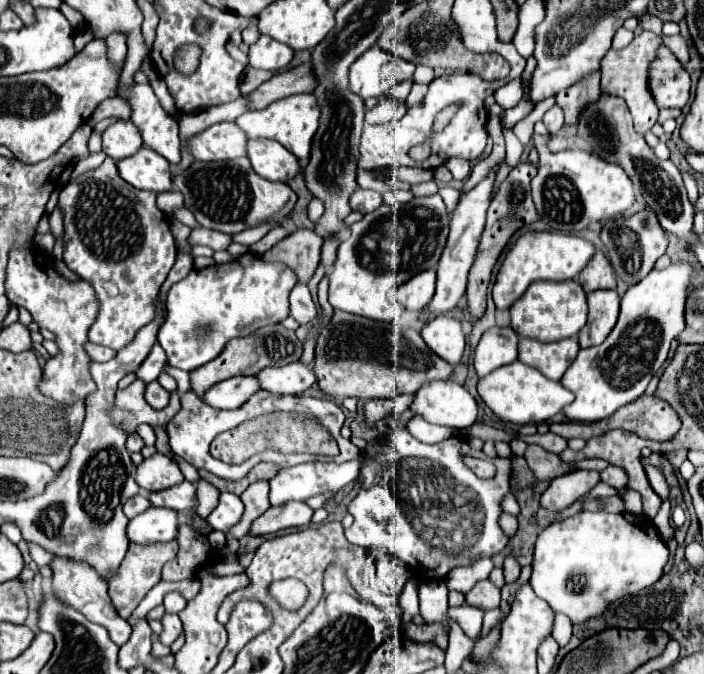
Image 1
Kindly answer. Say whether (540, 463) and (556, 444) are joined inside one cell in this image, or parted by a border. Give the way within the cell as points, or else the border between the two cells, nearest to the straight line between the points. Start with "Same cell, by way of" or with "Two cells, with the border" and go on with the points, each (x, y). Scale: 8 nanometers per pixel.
Two cells, with the border (529, 445), (540, 445), (542, 446), (542, 448), (545, 448), (550, 452), (560, 455)

